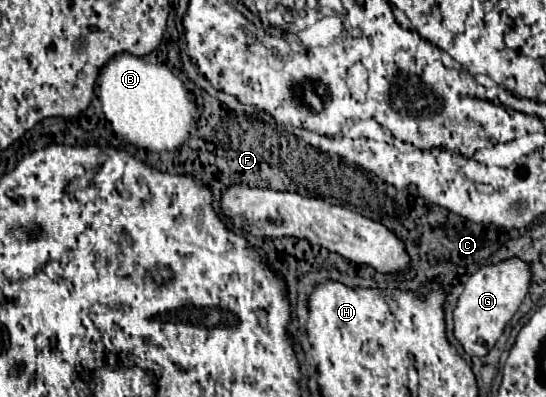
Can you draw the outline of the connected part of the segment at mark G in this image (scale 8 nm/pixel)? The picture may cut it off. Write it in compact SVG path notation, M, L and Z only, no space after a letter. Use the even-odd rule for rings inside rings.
M510 258L492 266L482 266L468 278L468 282L464 284L464 292L460 294L454 308L454 336L468 356L482 358L494 348L506 324L512 320L520 302L528 294L528 284L530 264L518 258Z

